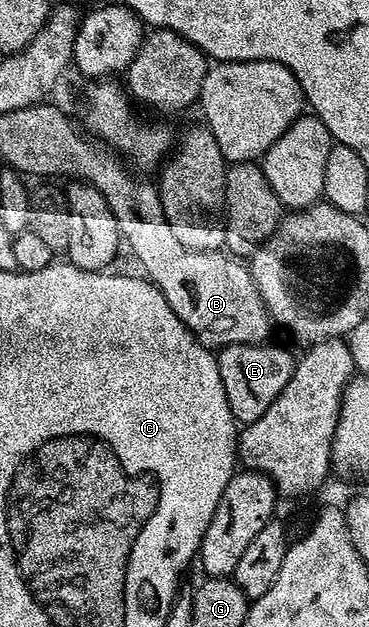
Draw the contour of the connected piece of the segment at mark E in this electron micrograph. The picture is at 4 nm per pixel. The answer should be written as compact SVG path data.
M264 343L262 345L225 345L218 350L219 370L221 381L225 383L225 397L229 399L229 407L233 411L236 421L243 425L252 425L285 391L285 383L295 370L296 354L282 349L279 345Z

